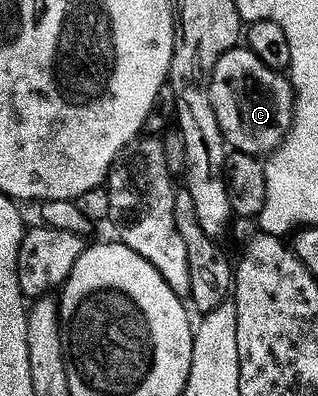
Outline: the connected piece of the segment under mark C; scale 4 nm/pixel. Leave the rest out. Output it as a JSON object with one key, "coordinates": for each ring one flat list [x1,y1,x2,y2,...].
{"coordinates":[[249,47,232,48,220,59,218,66,214,66,212,97,214,114,218,114,218,126,222,126,222,134,228,142,229,149,257,158,268,158,277,148,284,145,284,140,292,128,292,119,296,117,296,92,292,88,291,79,283,71,266,66]]}

